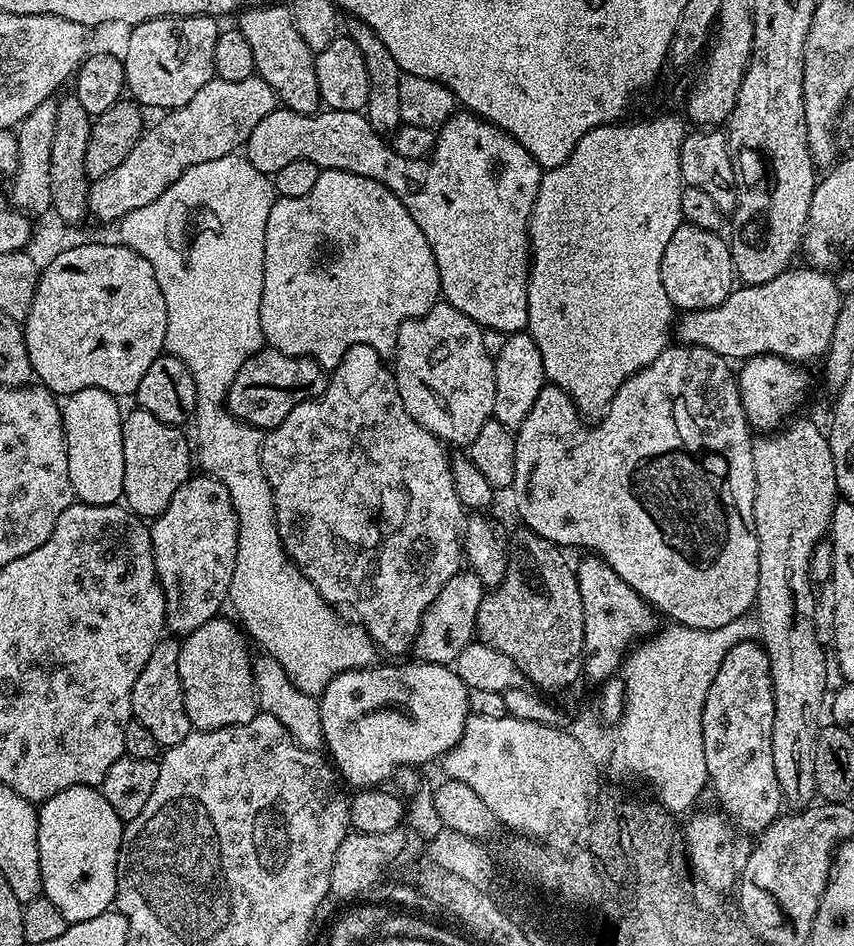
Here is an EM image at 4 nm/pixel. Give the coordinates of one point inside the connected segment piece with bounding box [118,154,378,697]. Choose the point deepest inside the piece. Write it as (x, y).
(205, 235)

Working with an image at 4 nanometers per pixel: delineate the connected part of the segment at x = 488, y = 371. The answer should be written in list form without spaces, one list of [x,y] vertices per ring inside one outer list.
[[[437,302],[425,316],[419,316],[417,320],[407,320],[396,335],[394,375],[410,418],[417,420],[438,440],[456,444],[452,446],[472,444],[474,438],[478,438],[481,433],[482,426],[486,426],[486,422],[493,419],[496,366],[494,357],[486,350],[486,342],[482,342],[483,333],[484,329],[469,316],[462,314],[462,310],[447,302]]]

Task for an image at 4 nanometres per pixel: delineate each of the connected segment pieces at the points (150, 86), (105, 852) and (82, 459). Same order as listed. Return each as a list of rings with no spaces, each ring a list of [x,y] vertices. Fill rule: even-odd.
[[[160,16],[135,25],[128,36],[128,45],[122,51],[124,61],[124,82],[131,99],[148,108],[171,110],[186,106],[206,82],[214,79],[214,46],[222,28],[210,16]]]
[[[83,784],[62,790],[38,808],[38,858],[42,866],[43,896],[68,919],[69,924],[98,918],[109,911],[116,898],[116,867],[120,861],[120,847],[124,841],[125,821],[114,814],[114,806],[106,802],[103,791]]]
[[[87,388],[71,393],[63,401],[64,443],[68,446],[68,469],[72,483],[72,495],[81,504],[106,506],[120,504],[124,495],[124,447],[122,430],[124,416],[120,412],[121,401],[101,388]]]

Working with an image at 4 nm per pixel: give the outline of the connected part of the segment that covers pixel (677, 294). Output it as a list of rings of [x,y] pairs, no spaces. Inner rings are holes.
[[[687,222],[681,223],[680,228],[674,230],[674,238],[670,238],[670,246],[666,246],[666,254],[662,256],[662,284],[666,286],[666,294],[673,309],[713,308],[726,302],[726,298],[733,292],[732,249],[729,241],[722,237]]]

